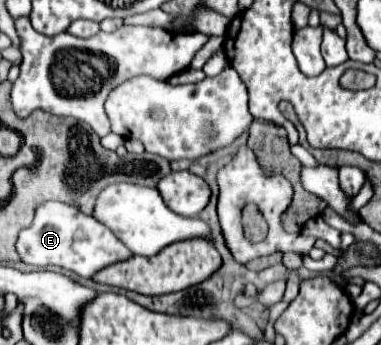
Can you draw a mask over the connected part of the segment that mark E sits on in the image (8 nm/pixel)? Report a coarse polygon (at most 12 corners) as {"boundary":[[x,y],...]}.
{"boundary":[[42,202],[18,234],[24,264],[82,278],[132,256],[104,224]]}

